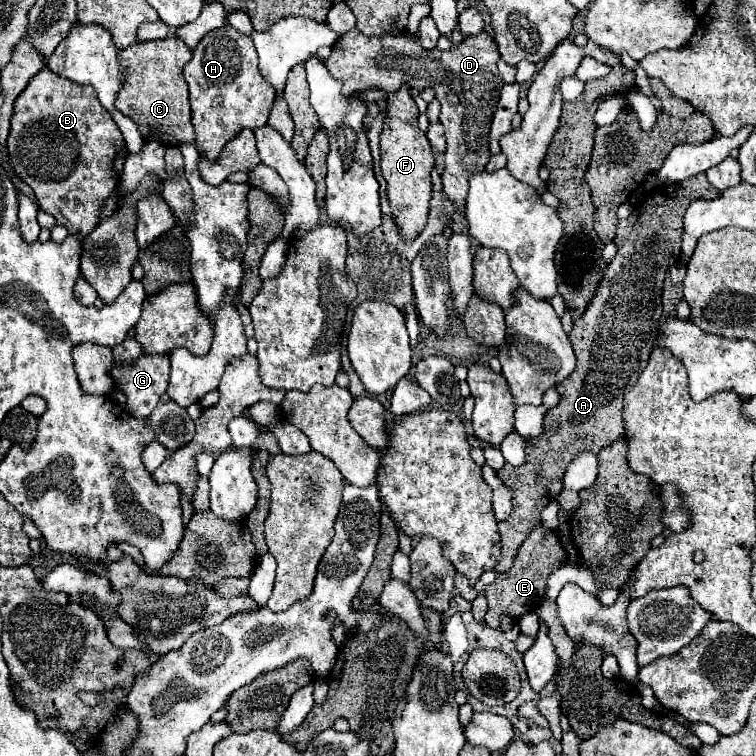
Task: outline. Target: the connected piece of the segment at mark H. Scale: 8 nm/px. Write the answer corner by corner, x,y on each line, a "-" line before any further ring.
229,24
209,32
195,46
193,58
185,68
185,80
193,104
191,124
195,128
195,146
209,160
215,160
221,148
243,128
259,128
267,124
275,100
275,88
257,68
253,40
237,34

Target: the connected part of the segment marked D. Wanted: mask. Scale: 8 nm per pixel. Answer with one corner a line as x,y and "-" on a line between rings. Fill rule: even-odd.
357,28
341,36
333,48
331,56
323,60
327,72
343,84
341,92
345,96
357,94
369,88
381,88
385,92
395,92
401,84
409,84
417,90
431,87
437,92
441,102
441,124
445,126
445,170
441,174
443,190
455,206
465,204
465,194
469,188
469,176
485,170
489,160
489,130
491,120
499,102
499,92
503,88
501,76
497,74
499,50
491,34
481,32
477,36
465,36
461,44
443,52
439,48
425,50
417,38
409,34
385,34
385,36
365,36

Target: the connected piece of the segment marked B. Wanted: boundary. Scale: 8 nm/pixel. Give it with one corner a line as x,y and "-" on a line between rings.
47,66
29,80
29,84
15,100
7,152
17,176
33,188
41,210
55,216
57,224
65,226
69,234
77,236
79,240
85,240
101,222
99,214
103,202
117,190
123,162
129,154
121,130
113,122
111,114
97,100
95,88
73,84
71,80
51,72

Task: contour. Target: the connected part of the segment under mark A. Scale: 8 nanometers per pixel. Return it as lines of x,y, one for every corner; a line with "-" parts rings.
697,174
685,182
679,182
677,186
659,186
655,188
635,210
627,220
619,220
617,234
613,242
617,244
617,256
611,260
611,264
605,270
605,278
601,280
601,286
593,298
593,302
587,306
587,312
575,322
569,342
577,356
577,368
569,378
559,382
555,390
561,396
561,402
547,410
545,414
545,432
537,438
527,440
527,460
521,466
509,466
505,464
497,476
513,494
513,512
505,522
499,522
499,534
501,534
501,562
495,566
495,572
507,572
517,556
519,546
529,536
529,532
535,528
535,524
541,524
539,514
543,508
551,502
551,496
557,496
563,490
563,476
569,462
585,452
591,450
593,454
599,454
605,446
613,444
615,440
625,436
625,422
623,422
623,396
629,392
639,374
647,366
647,358
651,354
651,348
657,344
659,334
659,320
661,320
661,286
665,280
667,270
679,262
681,254
681,236
683,236
683,214
689,208
693,200
699,198
719,198
721,192
713,188
705,174

